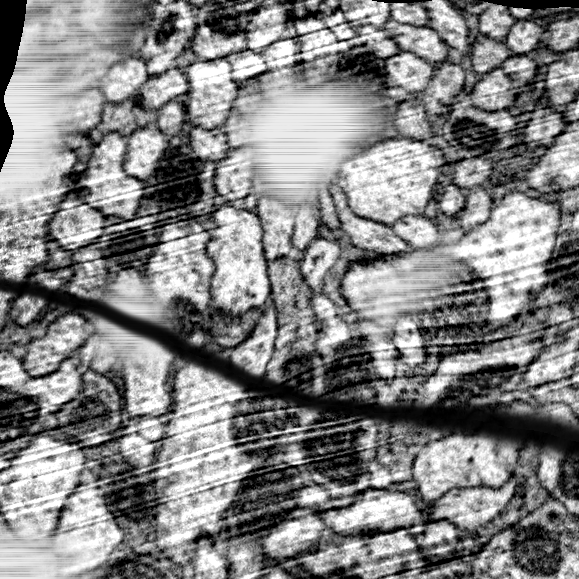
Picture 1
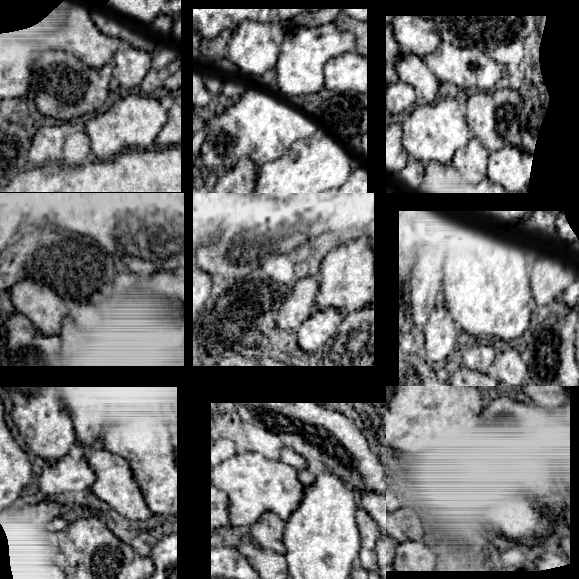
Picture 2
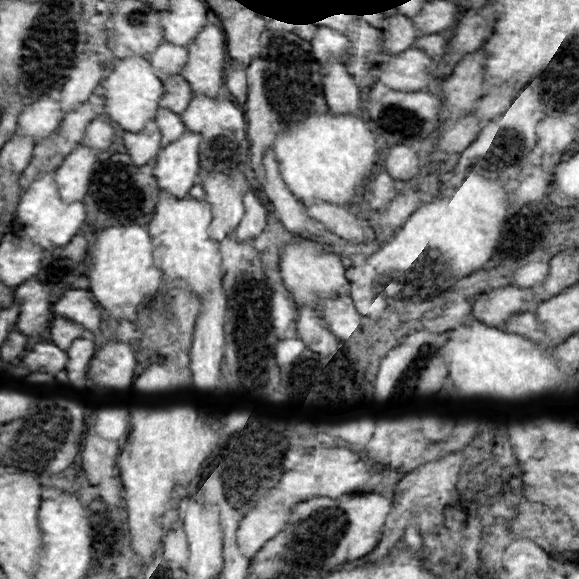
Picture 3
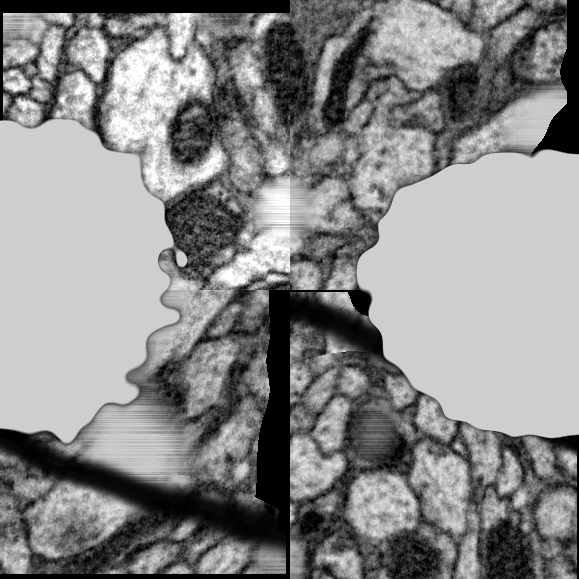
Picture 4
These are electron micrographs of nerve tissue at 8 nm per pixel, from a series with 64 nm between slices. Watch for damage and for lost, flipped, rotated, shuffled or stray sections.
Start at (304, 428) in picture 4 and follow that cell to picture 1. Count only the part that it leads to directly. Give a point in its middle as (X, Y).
(124, 119)

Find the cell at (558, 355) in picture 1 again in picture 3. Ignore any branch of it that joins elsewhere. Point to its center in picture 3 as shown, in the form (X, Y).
(496, 310)

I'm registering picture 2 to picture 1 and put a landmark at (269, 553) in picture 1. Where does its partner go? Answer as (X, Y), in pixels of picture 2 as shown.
(21, 292)

